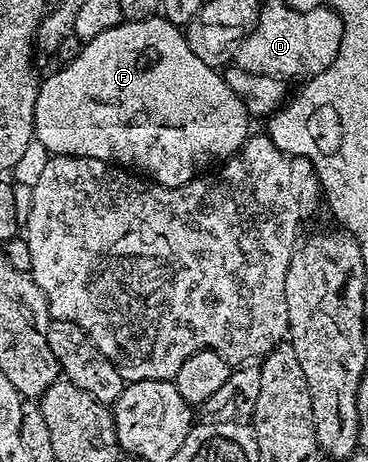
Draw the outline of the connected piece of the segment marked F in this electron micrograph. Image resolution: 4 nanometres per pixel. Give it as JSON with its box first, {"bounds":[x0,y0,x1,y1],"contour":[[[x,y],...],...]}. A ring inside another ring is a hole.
{"bounds":[34,16,251,186],"contour":[[[161,16],[145,18],[139,22],[123,21],[119,26],[108,28],[107,31],[87,41],[81,52],[71,62],[65,63],[58,69],[62,70],[56,71],[47,82],[45,79],[39,85],[34,113],[34,137],[54,156],[74,154],[78,158],[105,158],[123,168],[133,168],[145,177],[159,182],[161,186],[183,186],[199,172],[209,171],[215,164],[221,164],[233,156],[246,143],[251,133],[251,115],[246,113],[244,104],[238,99],[236,92],[228,88],[228,84],[215,67],[204,64],[204,60],[200,60],[200,56],[192,52],[185,33],[179,27],[173,26],[167,18]]]}

